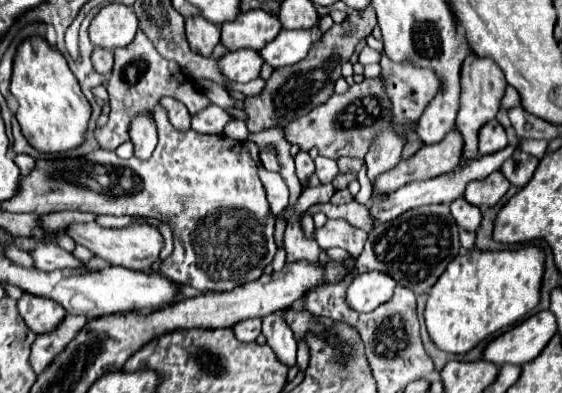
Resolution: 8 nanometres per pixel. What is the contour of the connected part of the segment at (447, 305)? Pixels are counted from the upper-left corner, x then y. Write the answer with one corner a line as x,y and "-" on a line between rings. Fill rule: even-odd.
539,246
519,250
463,250
445,268
429,292
425,326
431,340
445,352
465,354
487,336
525,318
539,304
545,252

